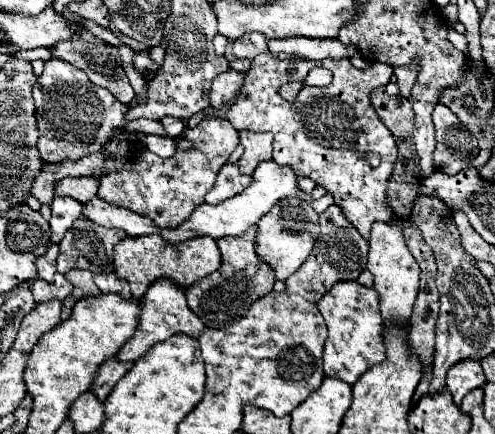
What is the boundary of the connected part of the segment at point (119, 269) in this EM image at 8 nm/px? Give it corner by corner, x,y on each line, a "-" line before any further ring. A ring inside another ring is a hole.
151,234
151,236
123,238
113,250
113,262
115,262
115,274
131,284
133,298
143,298
147,288
159,278
171,278
181,288
189,288
189,284
195,284
197,280
209,276
221,266
221,254
217,242
211,236
189,238
185,242
173,244
163,240
159,234

